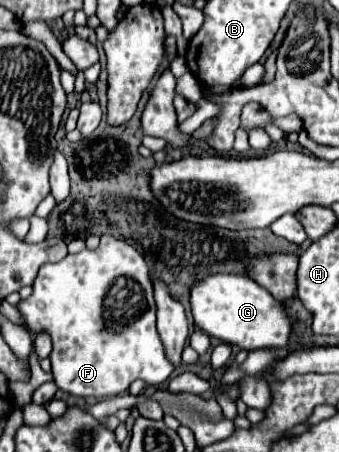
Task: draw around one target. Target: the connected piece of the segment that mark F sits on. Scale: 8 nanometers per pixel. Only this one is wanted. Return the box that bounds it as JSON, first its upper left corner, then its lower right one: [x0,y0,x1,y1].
[18,235,164,399]

